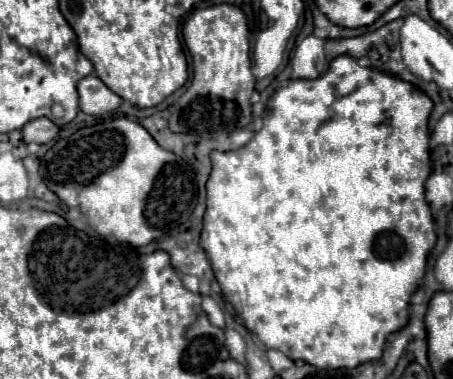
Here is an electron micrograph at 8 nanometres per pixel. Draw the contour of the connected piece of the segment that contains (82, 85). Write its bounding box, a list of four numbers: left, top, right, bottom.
[78,74,122,116]

